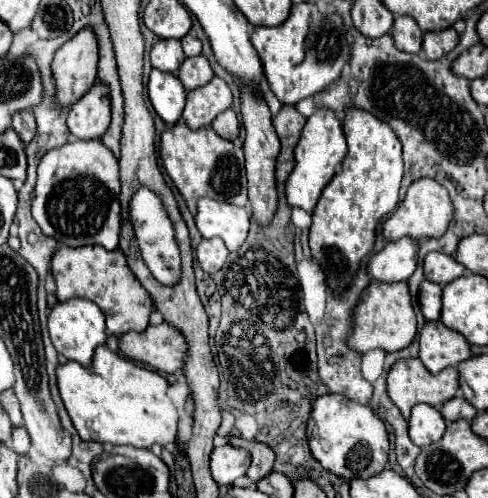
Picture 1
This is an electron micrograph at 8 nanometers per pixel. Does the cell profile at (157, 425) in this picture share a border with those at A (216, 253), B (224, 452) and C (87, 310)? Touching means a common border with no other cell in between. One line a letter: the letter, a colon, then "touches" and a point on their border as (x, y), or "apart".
A: apart
B: apart
C: touches (82, 364)

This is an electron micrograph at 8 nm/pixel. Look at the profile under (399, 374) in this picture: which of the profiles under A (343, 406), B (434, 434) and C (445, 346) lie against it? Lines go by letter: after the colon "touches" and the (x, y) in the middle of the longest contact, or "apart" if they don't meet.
A: apart
B: touches (422, 403)
C: touches (430, 371)

